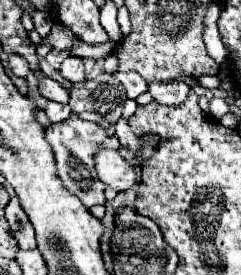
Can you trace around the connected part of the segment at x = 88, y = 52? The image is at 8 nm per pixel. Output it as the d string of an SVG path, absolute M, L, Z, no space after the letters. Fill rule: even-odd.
M108 40L106 44L102 46L90 46L86 42L80 42L80 46L72 48L72 54L80 56L80 58L104 58L106 54L110 54L114 50L114 42Z

